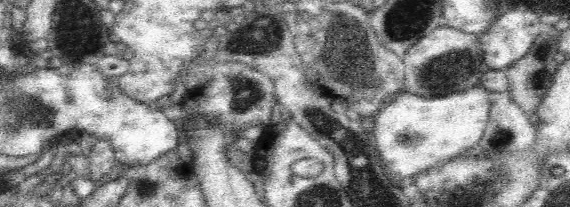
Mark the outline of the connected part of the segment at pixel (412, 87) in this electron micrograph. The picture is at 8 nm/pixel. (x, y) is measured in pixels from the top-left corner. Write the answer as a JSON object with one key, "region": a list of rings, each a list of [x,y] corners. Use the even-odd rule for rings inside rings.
{"region":[[[437,27],[435,31],[420,37],[417,44],[406,50],[404,59],[404,83],[409,93],[417,93],[423,97],[431,95],[449,95],[451,91],[465,91],[469,87],[479,87],[479,79],[483,73],[483,59],[479,55],[480,38],[472,33],[465,33],[452,27]],[[451,53],[455,59],[449,59]],[[431,61],[431,71],[421,71]],[[419,75],[431,75],[431,85],[421,85]]]}

